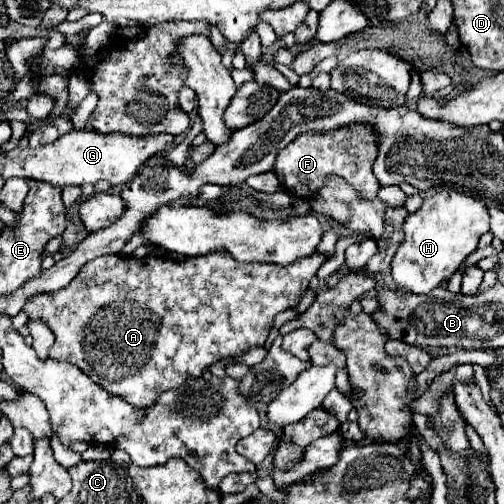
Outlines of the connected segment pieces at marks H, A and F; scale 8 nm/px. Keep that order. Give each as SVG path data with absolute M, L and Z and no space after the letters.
M457 190L425 196L421 208L411 212L405 220L405 240L399 244L391 262L395 284L415 294L431 292L459 270L465 258L475 252L481 234L487 230L489 214L481 200L465 196Z
M217 250L217 252L209 252L203 256L193 256L187 258L183 262L171 260L171 258L161 258L161 256L145 256L145 258L133 258L133 256L99 256L91 262L87 262L81 272L77 274L77 278L73 278L73 282L61 290L55 290L51 294L37 294L33 298L27 300L25 304L25 312L29 318L39 318L43 320L55 334L55 344L49 350L49 358L51 360L65 360L71 364L77 364L77 368L81 368L93 382L97 382L99 386L103 386L105 390L109 390L111 394L119 394L121 398L125 398L127 402L131 402L137 408L147 408L155 402L155 396L159 396L165 390L171 388L179 388L181 384L187 382L187 378L195 378L201 376L201 372L205 368L209 368L213 362L223 360L227 356L241 356L247 348L255 348L255 346L263 346L267 340L267 334L273 326L273 318L287 310L293 308L299 298L303 296L303 292L307 290L309 280L315 276L315 272L319 270L319 266L325 262L323 254L311 254L309 258L301 258L301 262L295 262L293 266L273 266L273 264L259 264L259 262L237 262L231 258L229 252L225 250Z
M349 126L345 130L333 130L329 134L299 134L285 150L277 154L273 172L285 190L297 198L313 198L331 176L339 176L347 180L361 198L373 200L379 192L377 180L371 172L373 158L377 156L375 140L377 136L369 126Z

